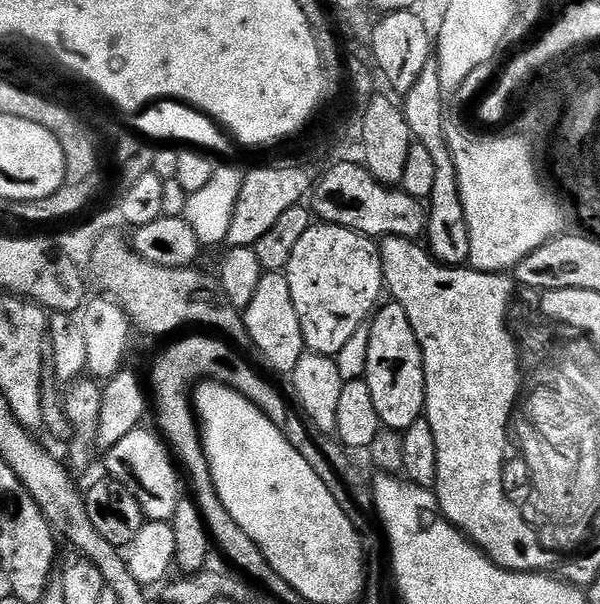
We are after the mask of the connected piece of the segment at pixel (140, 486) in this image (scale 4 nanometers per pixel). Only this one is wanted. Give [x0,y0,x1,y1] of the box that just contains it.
[105,428,180,523]

